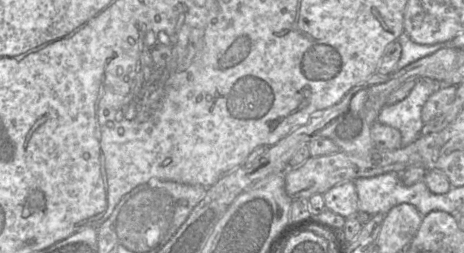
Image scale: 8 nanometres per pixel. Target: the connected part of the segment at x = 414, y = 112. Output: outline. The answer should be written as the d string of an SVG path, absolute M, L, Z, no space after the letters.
M419 79L406 98L385 105L377 121L401 132L402 147L414 142L424 126L421 119L422 107L428 97L440 87L437 81Z

